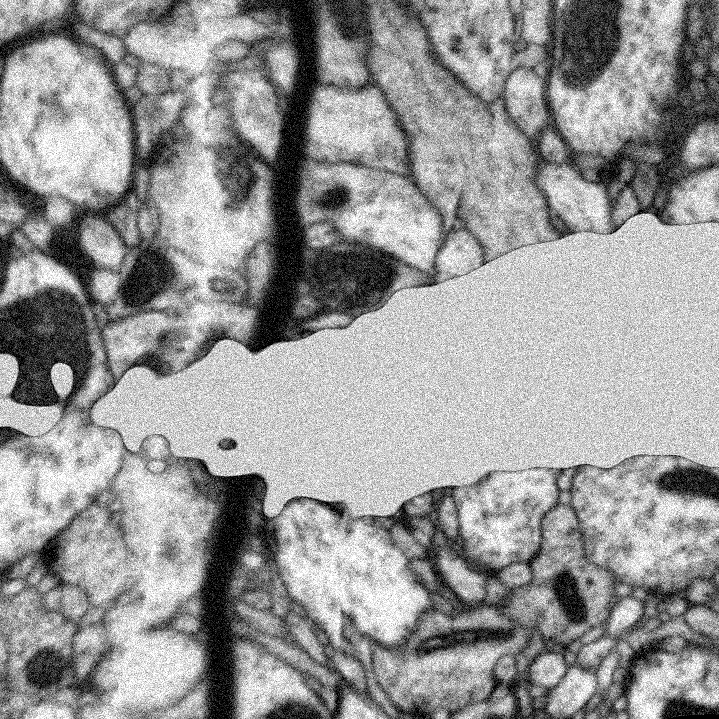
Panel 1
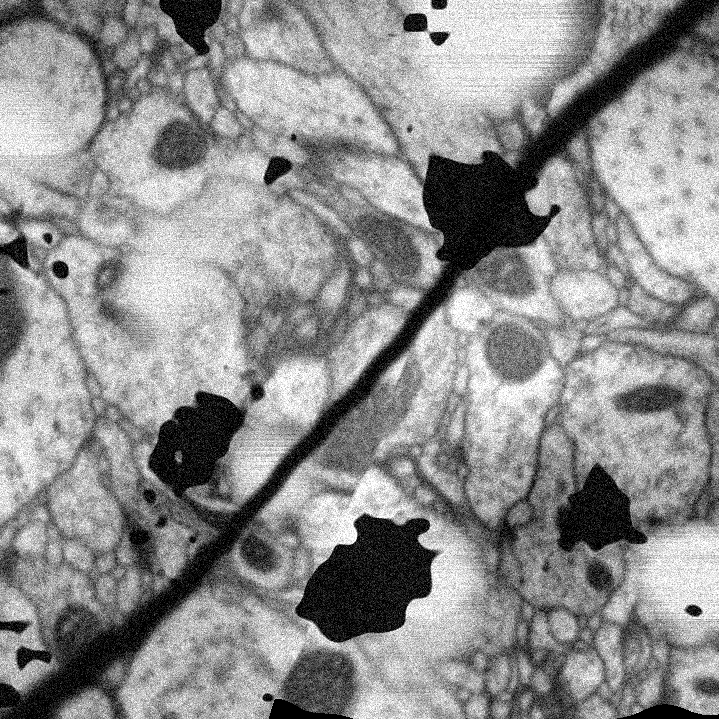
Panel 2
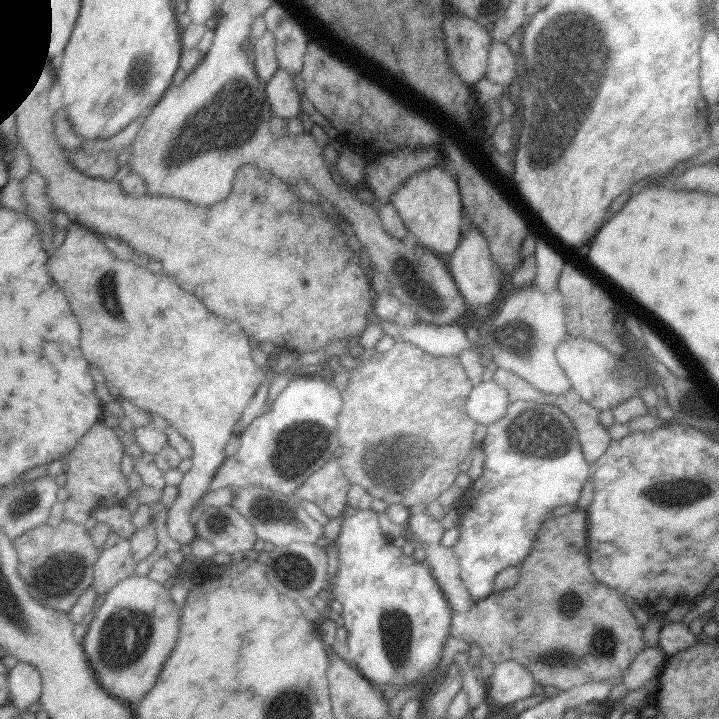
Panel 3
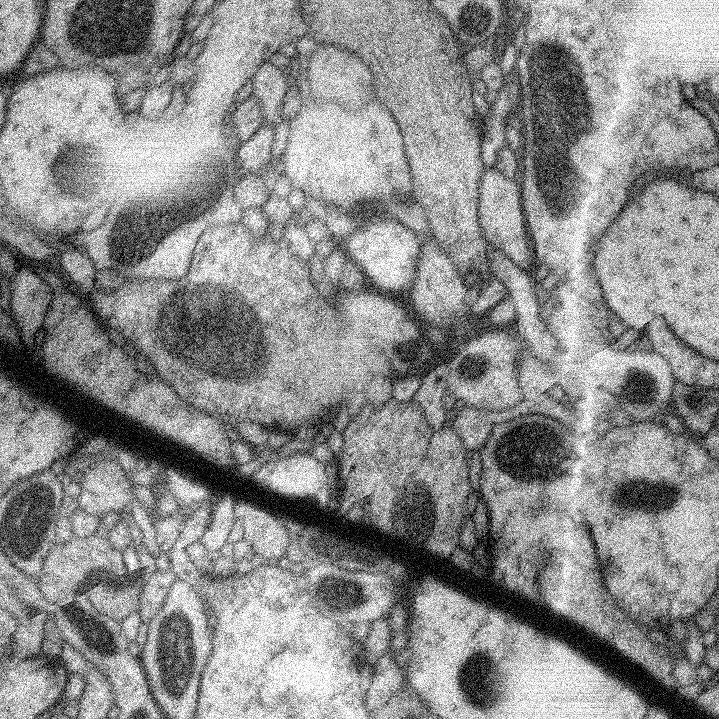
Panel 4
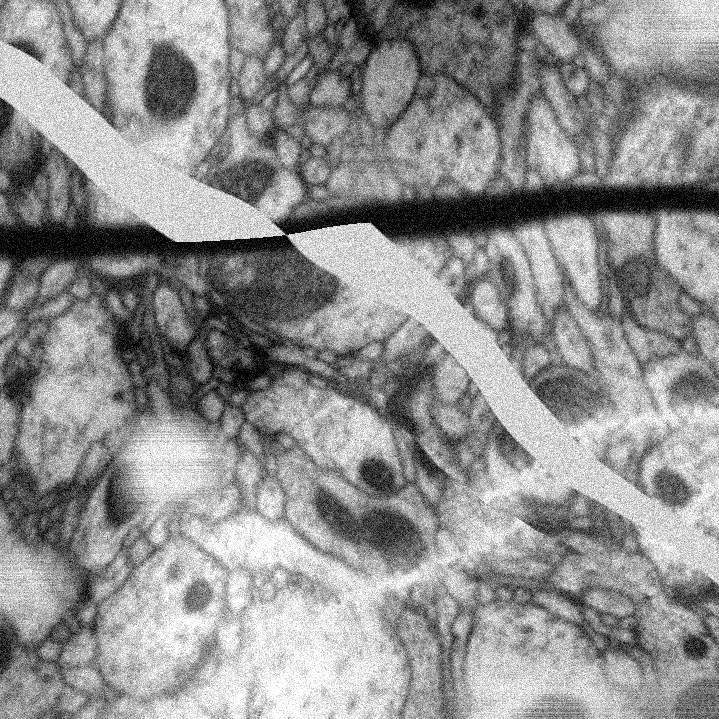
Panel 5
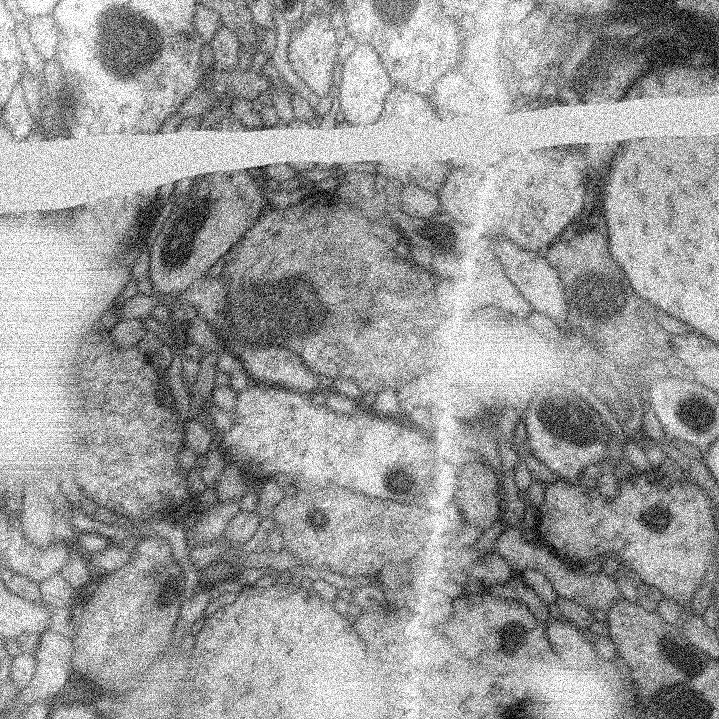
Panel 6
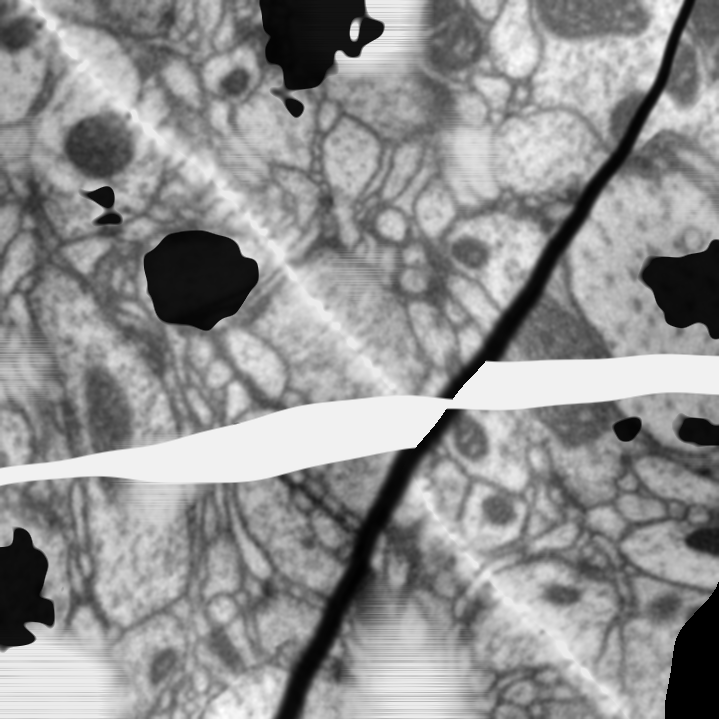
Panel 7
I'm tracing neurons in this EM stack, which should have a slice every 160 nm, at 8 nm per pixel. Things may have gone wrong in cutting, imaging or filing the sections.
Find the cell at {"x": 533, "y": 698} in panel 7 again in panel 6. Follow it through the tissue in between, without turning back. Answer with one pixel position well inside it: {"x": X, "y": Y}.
{"x": 598, "y": 592}

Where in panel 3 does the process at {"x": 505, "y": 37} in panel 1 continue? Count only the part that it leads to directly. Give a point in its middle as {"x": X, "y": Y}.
{"x": 468, "y": 43}

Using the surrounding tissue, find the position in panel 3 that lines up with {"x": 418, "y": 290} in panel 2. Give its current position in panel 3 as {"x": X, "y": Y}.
{"x": 424, "y": 326}

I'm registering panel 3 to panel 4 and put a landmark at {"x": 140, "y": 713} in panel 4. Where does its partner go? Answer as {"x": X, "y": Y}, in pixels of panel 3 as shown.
{"x": 82, "y": 705}

